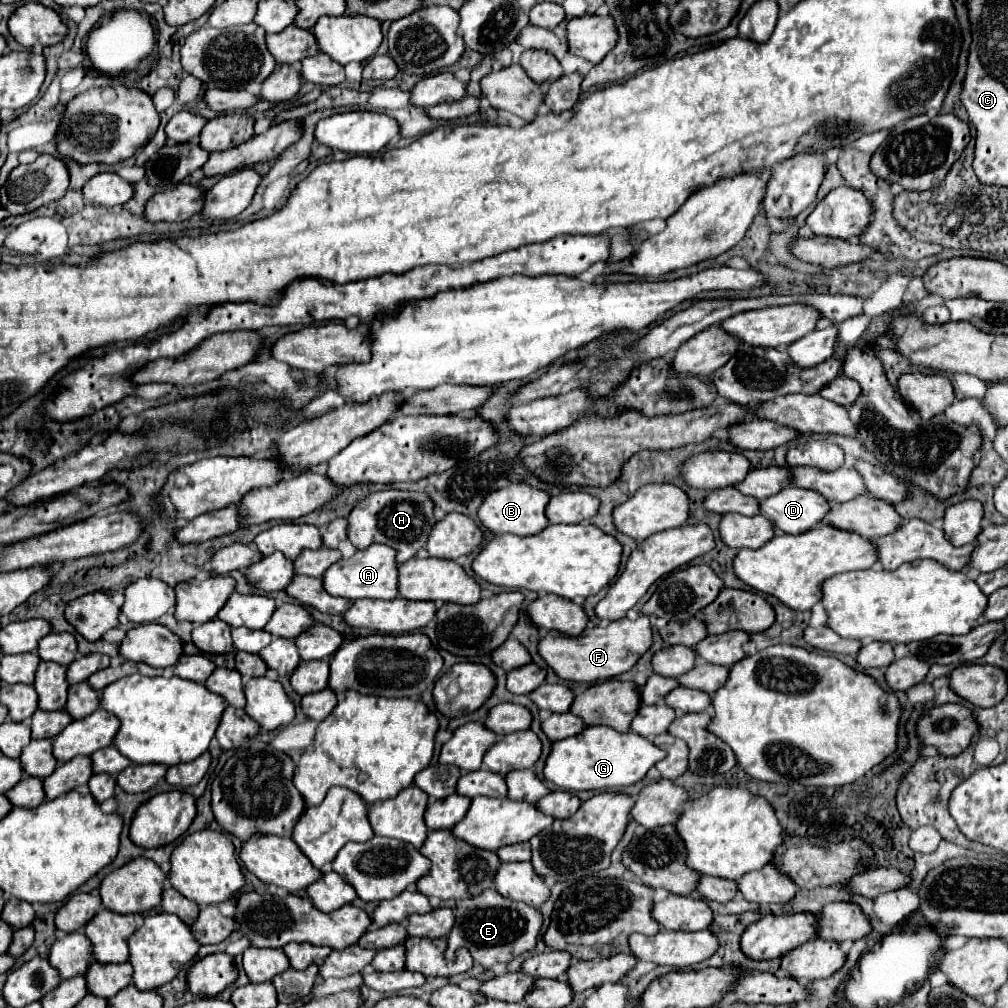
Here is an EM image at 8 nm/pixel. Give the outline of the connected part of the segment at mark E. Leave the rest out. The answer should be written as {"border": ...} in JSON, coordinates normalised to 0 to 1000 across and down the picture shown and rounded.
{"border":[[[484,881],[474,889],[452,895],[450,919],[442,931],[444,940],[440,948],[444,952],[450,952],[452,948],[450,944],[454,940],[462,940],[468,946],[470,954],[482,962],[488,960],[492,954],[504,956],[510,948],[516,948],[532,938],[532,929],[536,925],[536,919],[538,919],[536,903],[520,895],[508,895],[504,891],[498,891],[490,881]]]}

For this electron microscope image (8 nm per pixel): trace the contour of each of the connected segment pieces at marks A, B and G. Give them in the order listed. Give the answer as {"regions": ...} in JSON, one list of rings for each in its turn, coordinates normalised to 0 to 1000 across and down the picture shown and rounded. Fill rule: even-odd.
{"regions":[[[[367,540],[363,546],[355,546],[345,556],[335,556],[329,560],[321,571],[319,581],[325,589],[355,595],[355,593],[377,593],[377,595],[389,595],[395,591],[393,585],[393,558],[389,544],[381,540]]],[[[504,480],[500,484],[494,484],[486,488],[476,504],[474,504],[474,514],[478,522],[482,522],[490,530],[512,530],[512,532],[524,532],[524,530],[534,530],[540,522],[544,522],[544,514],[540,512],[540,504],[544,500],[546,492],[538,486],[526,484],[524,480]]],[[[579,722],[573,730],[548,738],[540,758],[540,772],[562,786],[609,784],[635,776],[643,762],[659,752],[659,746],[629,726],[607,726],[607,722]]]]}

